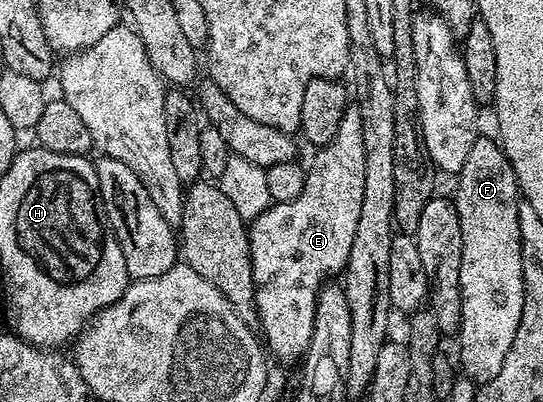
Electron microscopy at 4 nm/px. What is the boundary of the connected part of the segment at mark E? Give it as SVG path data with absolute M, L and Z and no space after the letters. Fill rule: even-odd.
M353 106L347 107L340 122L340 130L336 130L336 138L321 145L315 152L318 153L314 161L306 168L306 181L304 190L300 190L300 198L292 198L292 202L271 203L269 208L248 224L258 328L269 355L278 362L298 362L303 359L312 340L318 292L328 278L336 277L334 275L337 272L339 275L345 269L348 254L352 250L356 221L360 218L360 202L364 202L364 126L360 126L360 110Z

